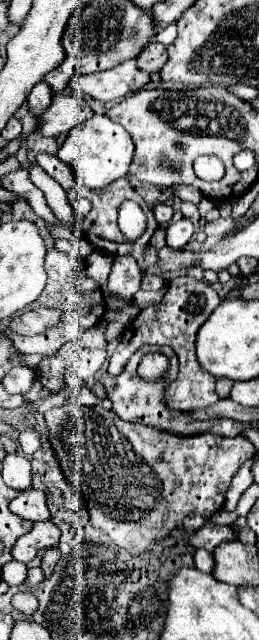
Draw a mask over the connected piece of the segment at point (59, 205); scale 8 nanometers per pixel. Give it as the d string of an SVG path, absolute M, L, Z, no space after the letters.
M32 162L30 180L44 192L46 202L48 202L48 206L54 210L54 214L58 216L58 220L64 222L66 226L74 230L79 222L74 220L74 216L72 216L72 208L70 208L70 204L68 204L66 192L64 192L36 162Z

